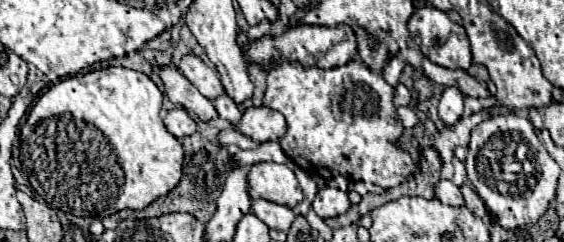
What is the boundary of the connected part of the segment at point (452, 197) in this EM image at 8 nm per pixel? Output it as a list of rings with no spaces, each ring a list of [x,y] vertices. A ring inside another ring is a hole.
[[[440,180],[436,184],[436,198],[448,206],[464,206],[464,198],[462,198],[460,188],[454,186],[450,180]]]

